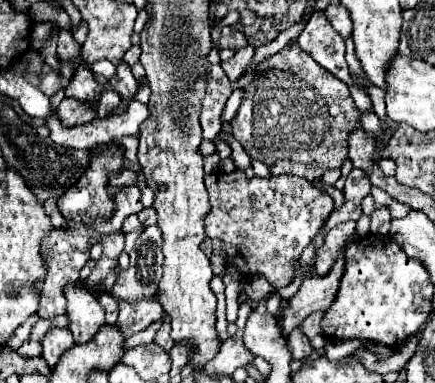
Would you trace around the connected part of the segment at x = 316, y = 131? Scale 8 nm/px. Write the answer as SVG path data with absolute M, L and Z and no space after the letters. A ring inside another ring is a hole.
M298 45L284 47L260 63L258 77L244 89L240 109L232 119L232 135L244 147L248 157L266 163L272 175L298 175L306 177L310 183L320 181L326 169L342 169L348 157L348 137L360 127L360 113L350 97L348 85L322 69L322 65L318 65Z

